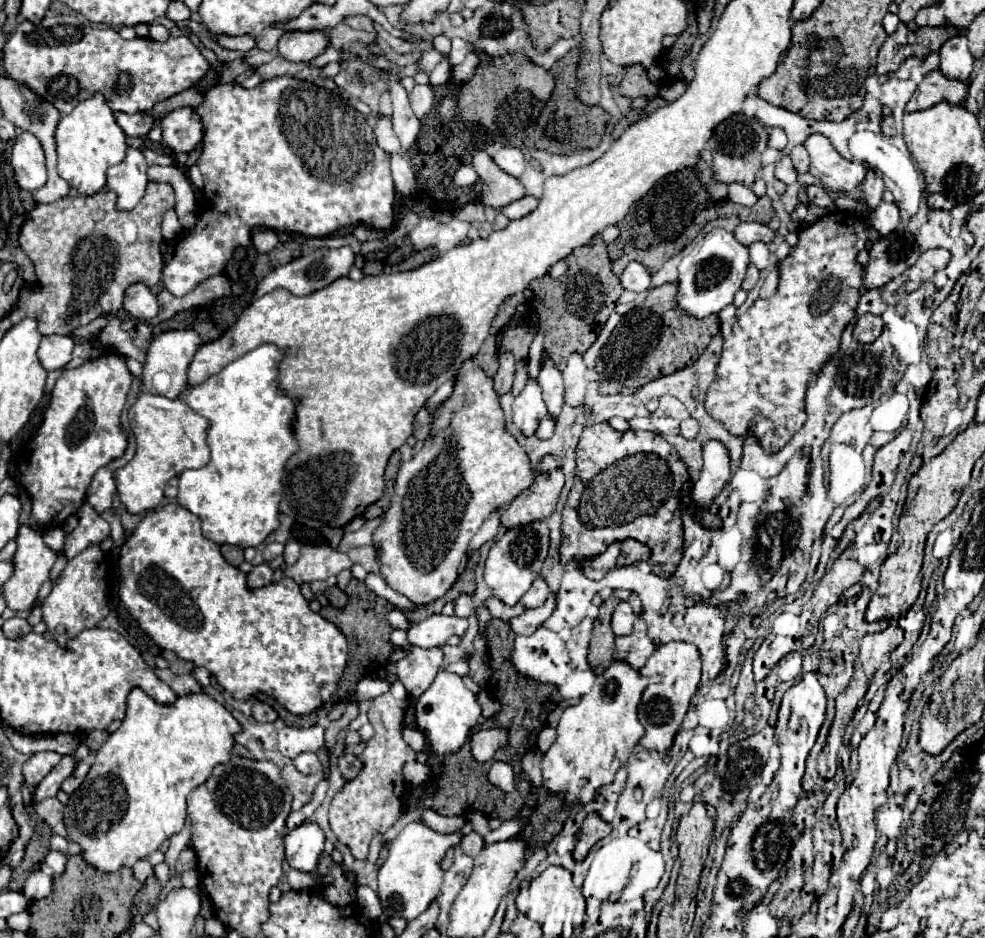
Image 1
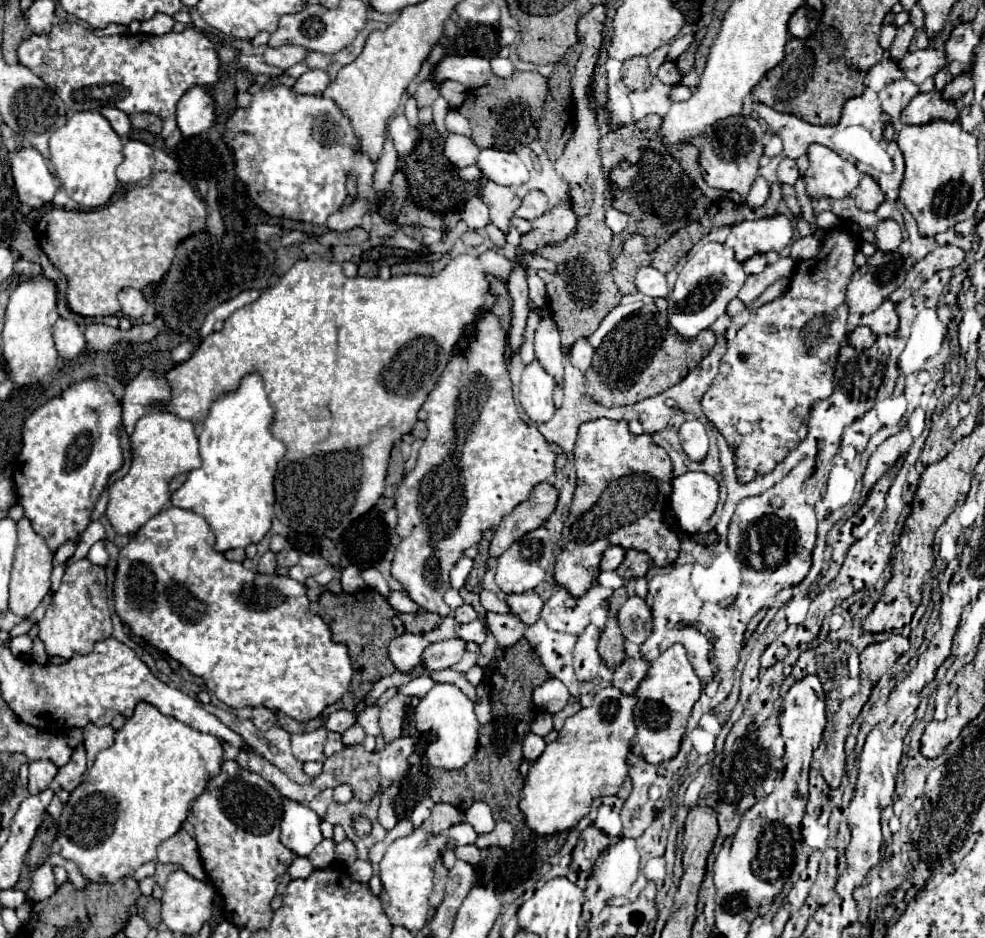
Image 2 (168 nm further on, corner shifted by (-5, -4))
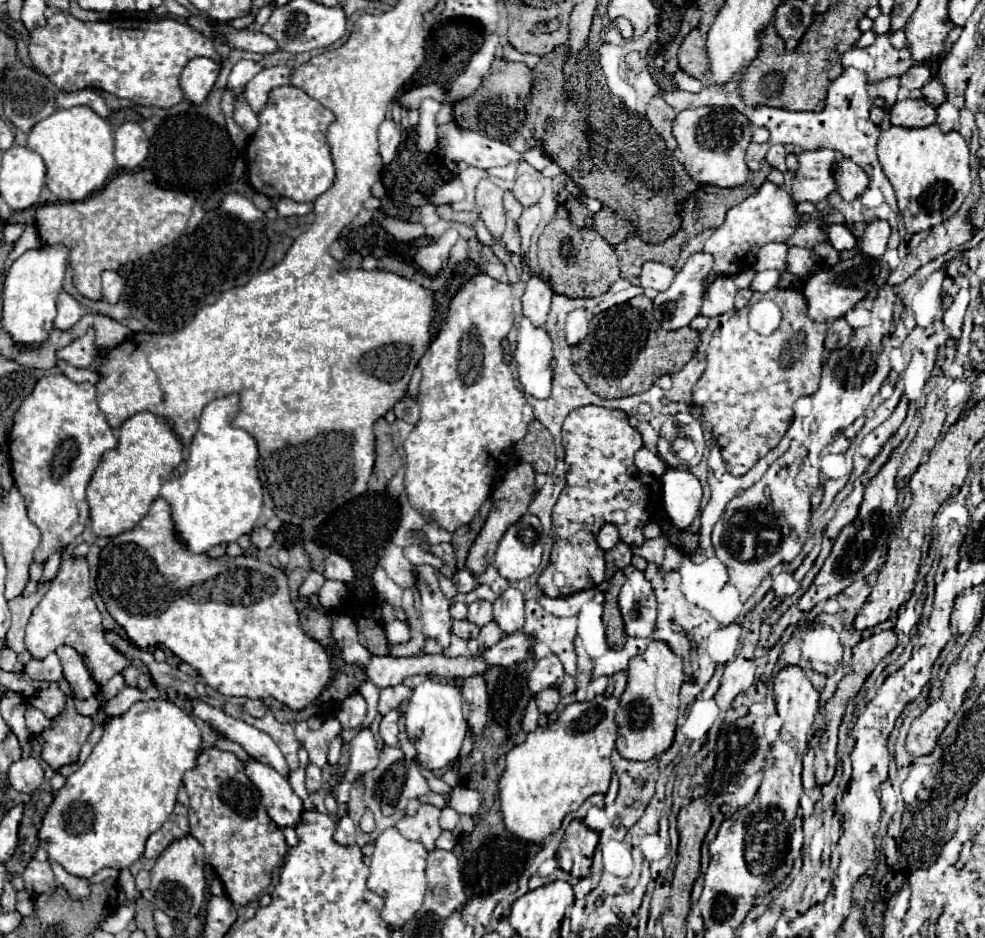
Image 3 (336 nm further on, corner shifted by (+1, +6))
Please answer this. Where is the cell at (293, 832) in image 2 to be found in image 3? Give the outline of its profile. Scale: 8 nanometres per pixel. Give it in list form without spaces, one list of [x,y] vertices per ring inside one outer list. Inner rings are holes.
[[[256,760],[246,764],[246,774],[260,790],[262,804],[278,828],[296,828],[302,824],[304,804],[282,774]]]

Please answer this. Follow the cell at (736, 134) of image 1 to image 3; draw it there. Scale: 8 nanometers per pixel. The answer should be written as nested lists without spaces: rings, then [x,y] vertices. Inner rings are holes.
[[[696,108],[684,110],[676,116],[672,134],[684,154],[686,172],[700,184],[714,184],[722,188],[742,186],[750,176],[746,166],[746,148],[752,138],[750,120],[736,108]]]

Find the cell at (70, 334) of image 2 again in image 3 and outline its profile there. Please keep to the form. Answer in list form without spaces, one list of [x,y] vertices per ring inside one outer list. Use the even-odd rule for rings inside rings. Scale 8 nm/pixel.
[[[60,292],[56,306],[58,306],[58,316],[54,320],[54,328],[62,330],[62,332],[70,330],[84,314],[84,308],[72,296],[68,296],[66,292]]]

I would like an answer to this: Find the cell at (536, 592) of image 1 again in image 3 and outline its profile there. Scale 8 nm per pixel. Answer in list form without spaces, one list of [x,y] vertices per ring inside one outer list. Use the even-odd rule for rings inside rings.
[[[510,586],[506,592],[498,596],[494,602],[494,620],[504,630],[504,634],[512,634],[524,624],[524,596],[518,588]]]

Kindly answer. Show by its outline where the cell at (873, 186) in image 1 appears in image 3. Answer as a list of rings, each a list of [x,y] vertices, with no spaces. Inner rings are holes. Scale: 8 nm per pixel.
[[[840,160],[836,166],[836,184],[844,200],[856,200],[868,188],[870,180],[858,164],[850,160]]]

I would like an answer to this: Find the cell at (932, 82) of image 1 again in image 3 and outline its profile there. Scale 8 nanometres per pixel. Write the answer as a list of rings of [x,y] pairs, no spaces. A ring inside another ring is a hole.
[[[906,98],[892,106],[890,120],[896,126],[922,128],[936,122],[936,108],[924,98]]]

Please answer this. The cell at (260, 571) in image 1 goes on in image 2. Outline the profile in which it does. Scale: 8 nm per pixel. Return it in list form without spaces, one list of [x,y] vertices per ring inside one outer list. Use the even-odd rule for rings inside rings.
[[[266,550],[258,562],[258,572],[264,572],[264,574],[274,574],[274,568],[276,568],[276,554],[272,550]]]

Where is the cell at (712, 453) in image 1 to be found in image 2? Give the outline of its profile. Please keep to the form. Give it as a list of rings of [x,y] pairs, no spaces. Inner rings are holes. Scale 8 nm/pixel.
[[[704,472],[676,476],[672,478],[670,504],[682,532],[702,532],[718,504],[718,482]]]

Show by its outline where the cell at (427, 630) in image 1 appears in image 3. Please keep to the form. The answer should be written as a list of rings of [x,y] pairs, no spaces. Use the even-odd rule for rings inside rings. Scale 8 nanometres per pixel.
[[[474,602],[468,606],[468,622],[474,622],[478,628],[492,620],[492,604],[490,602]]]

